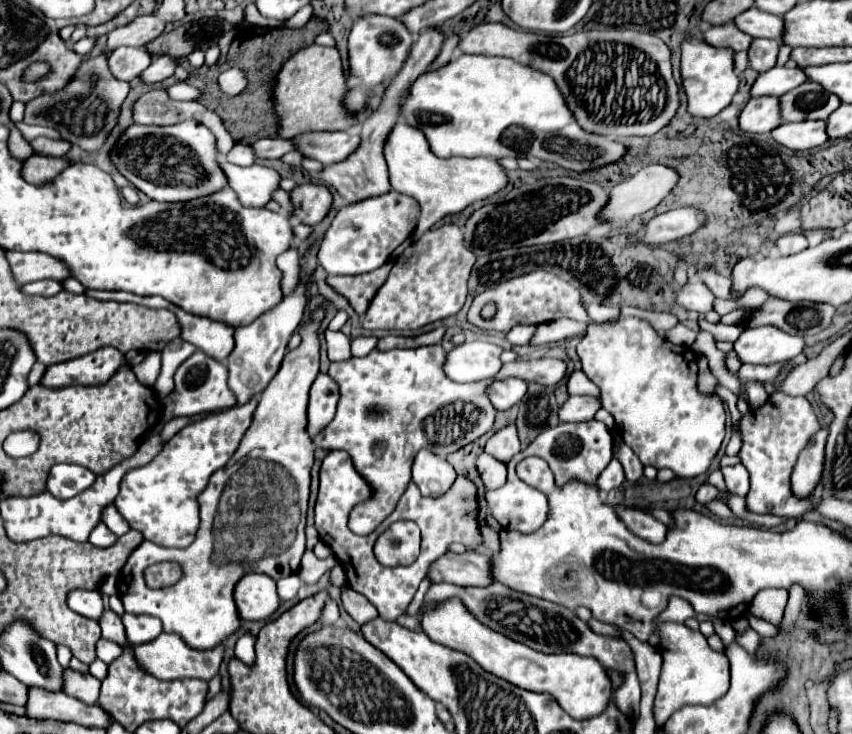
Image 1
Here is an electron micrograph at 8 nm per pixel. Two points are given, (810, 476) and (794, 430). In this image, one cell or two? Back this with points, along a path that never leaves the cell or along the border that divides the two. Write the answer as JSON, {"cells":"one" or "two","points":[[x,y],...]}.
{"cells":"two","points":[[792,490],[790,478],[797,459],[801,451],[812,440],[813,435],[817,434],[823,427]]}

